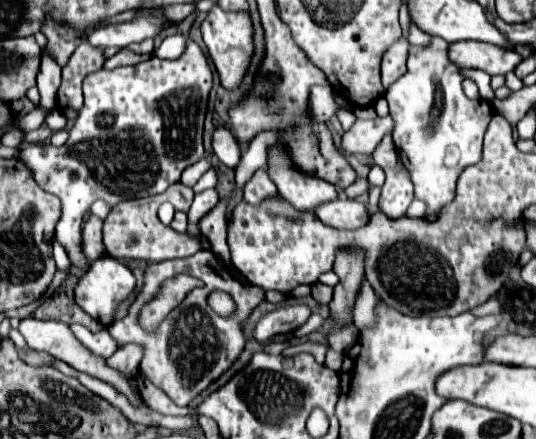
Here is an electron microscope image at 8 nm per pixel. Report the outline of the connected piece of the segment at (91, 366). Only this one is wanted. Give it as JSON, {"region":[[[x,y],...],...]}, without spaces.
{"region":[[[21,319],[19,331],[21,331],[21,335],[25,337],[25,341],[27,341],[27,345],[29,345],[31,349],[35,349],[35,351],[45,351],[45,353],[49,353],[51,357],[55,357],[55,359],[59,359],[59,361],[65,361],[65,363],[71,365],[73,369],[83,371],[83,373],[87,373],[87,375],[91,375],[91,377],[95,377],[95,379],[101,379],[101,381],[109,383],[109,385],[115,387],[119,393],[123,393],[123,395],[131,401],[131,405],[135,405],[135,407],[145,407],[145,401],[143,401],[141,393],[131,385],[131,379],[125,377],[121,371],[109,367],[105,357],[95,355],[93,351],[89,351],[87,347],[83,347],[83,345],[77,341],[77,337],[73,335],[73,331],[71,331],[65,323],[59,323],[59,321],[39,321],[39,319]]]}

